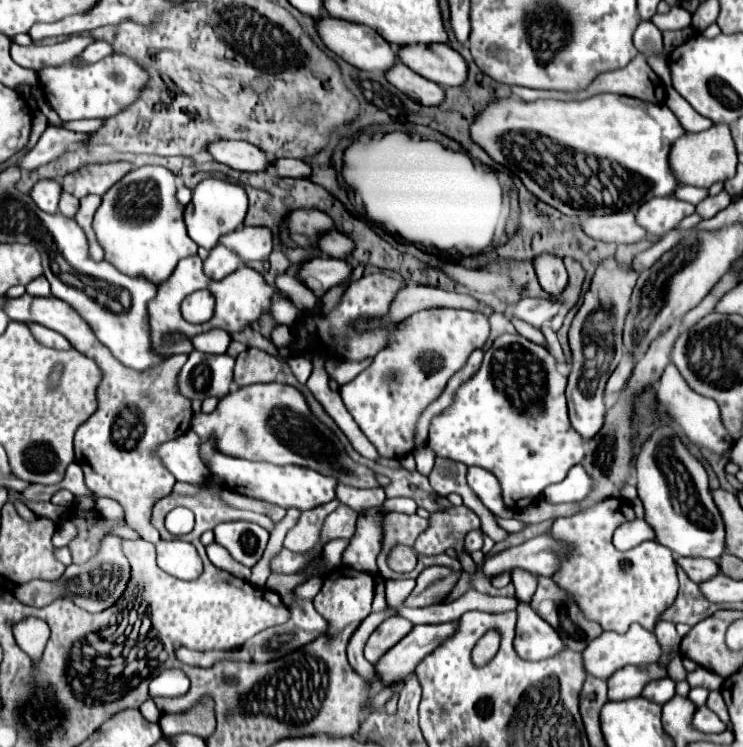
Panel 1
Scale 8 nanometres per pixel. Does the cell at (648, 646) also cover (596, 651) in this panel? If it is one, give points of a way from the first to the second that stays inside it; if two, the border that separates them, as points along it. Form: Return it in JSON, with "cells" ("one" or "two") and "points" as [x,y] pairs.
{"cells":"one","points":[[623,649]]}

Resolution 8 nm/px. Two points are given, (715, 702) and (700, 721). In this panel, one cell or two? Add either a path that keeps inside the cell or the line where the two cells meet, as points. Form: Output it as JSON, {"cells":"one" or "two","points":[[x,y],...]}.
{"cells":"two","points":[[706,704],[712,711],[714,711],[714,713],[716,713],[716,715],[718,715],[718,717],[724,723],[727,723],[729,725]]}

